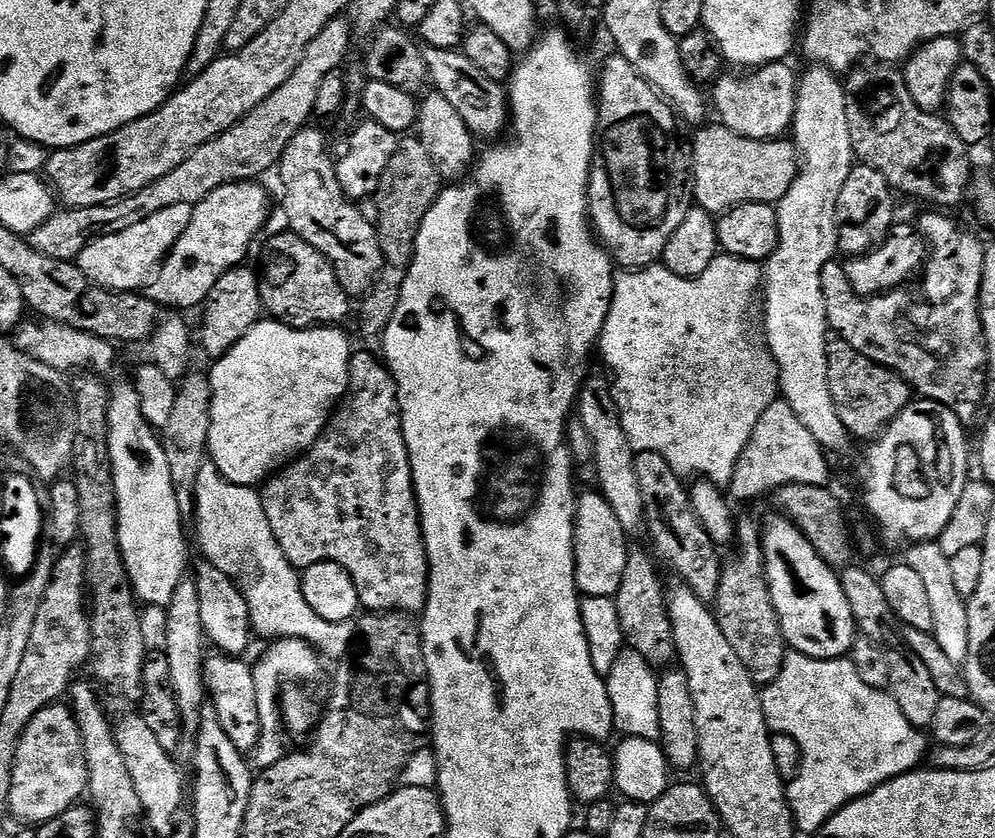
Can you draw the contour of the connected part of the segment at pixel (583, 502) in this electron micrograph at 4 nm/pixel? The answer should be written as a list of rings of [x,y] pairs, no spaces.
[[[584,490],[579,493],[576,502],[576,525],[574,526],[574,558],[576,559],[576,586],[584,596],[615,597],[622,586],[622,574],[626,570],[626,562],[630,555],[628,548],[629,533],[624,531],[622,522],[610,510],[610,502],[601,496],[599,491]]]

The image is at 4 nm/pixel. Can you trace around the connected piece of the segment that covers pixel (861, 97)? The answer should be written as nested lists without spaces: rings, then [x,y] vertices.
[[[864,62],[847,73],[843,81],[846,98],[846,122],[850,122],[850,142],[853,157],[859,163],[870,166],[886,178],[886,182],[897,193],[905,192],[916,200],[925,200],[928,206],[940,210],[956,208],[970,192],[973,183],[972,166],[968,162],[969,145],[954,134],[947,119],[943,115],[924,112],[910,98],[910,90],[906,90],[903,71],[891,64]]]

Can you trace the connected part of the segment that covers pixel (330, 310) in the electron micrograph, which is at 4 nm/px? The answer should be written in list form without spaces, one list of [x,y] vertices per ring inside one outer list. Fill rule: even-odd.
[[[283,230],[268,240],[264,265],[258,268],[260,301],[271,319],[291,328],[340,326],[348,316],[350,297],[338,282],[330,262],[310,242]]]

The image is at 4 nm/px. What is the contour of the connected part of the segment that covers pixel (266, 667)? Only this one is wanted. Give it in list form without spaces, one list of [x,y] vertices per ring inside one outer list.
[[[279,637],[266,647],[266,652],[253,663],[254,690],[257,693],[257,707],[260,722],[258,746],[250,753],[250,764],[257,771],[264,771],[278,762],[287,753],[287,735],[282,731],[279,693],[287,682],[307,684],[316,681],[322,672],[322,658],[316,649],[304,639]]]

